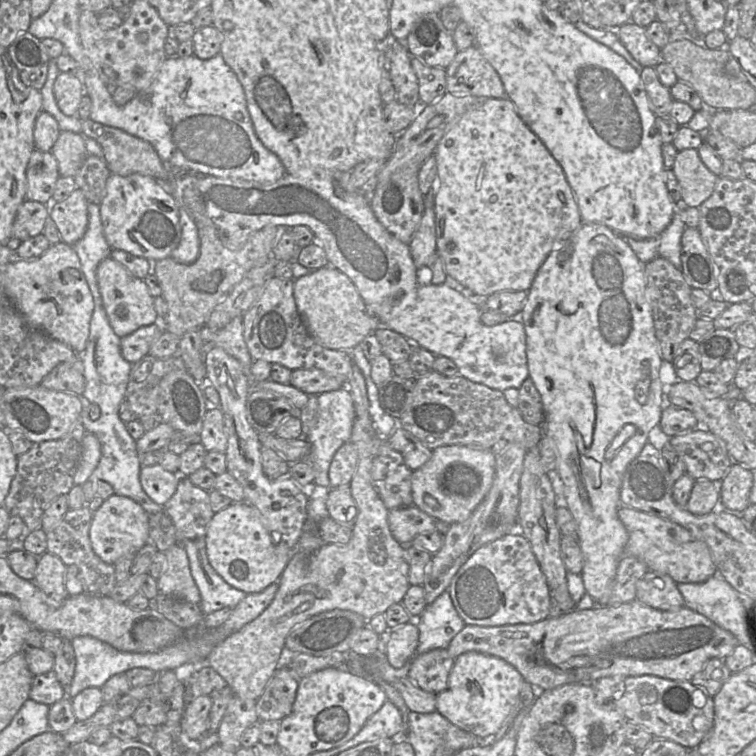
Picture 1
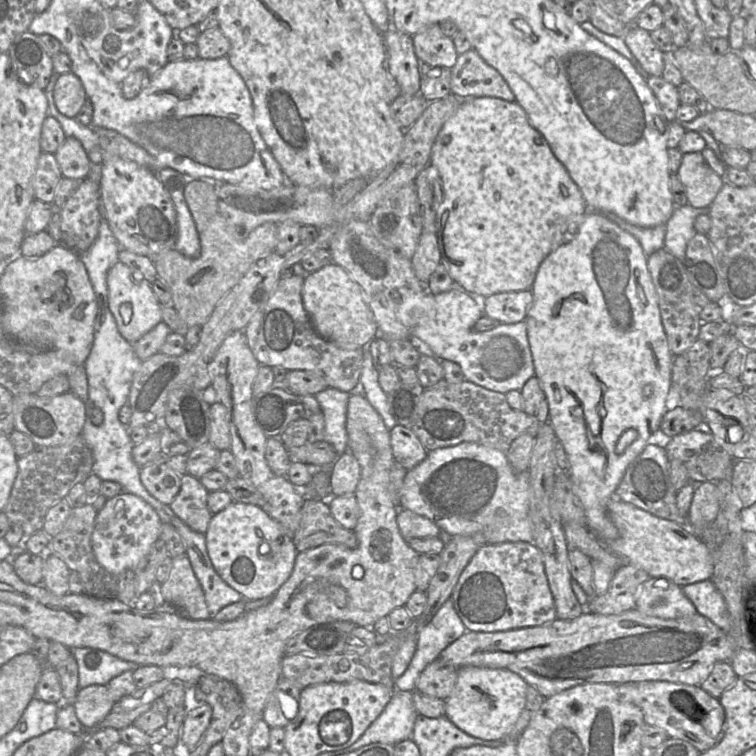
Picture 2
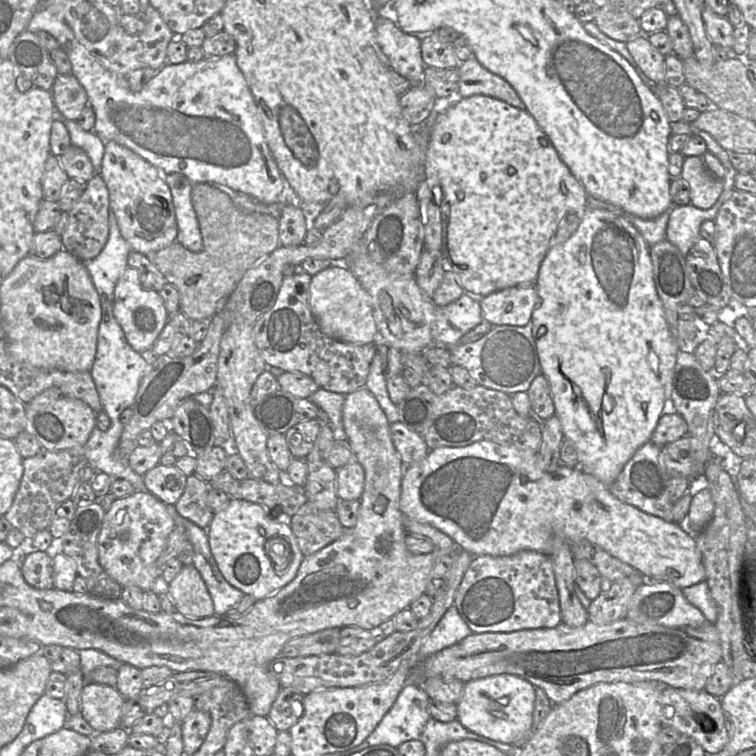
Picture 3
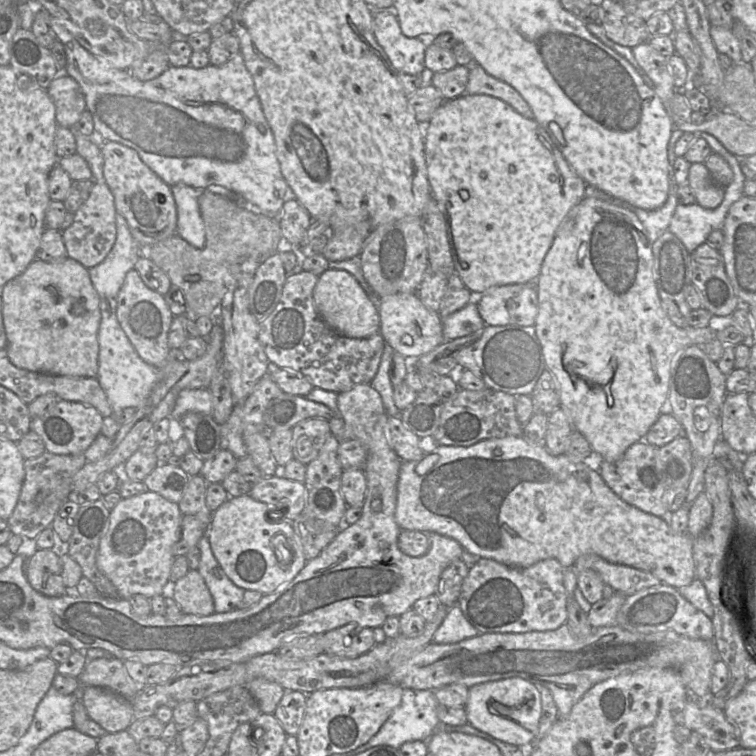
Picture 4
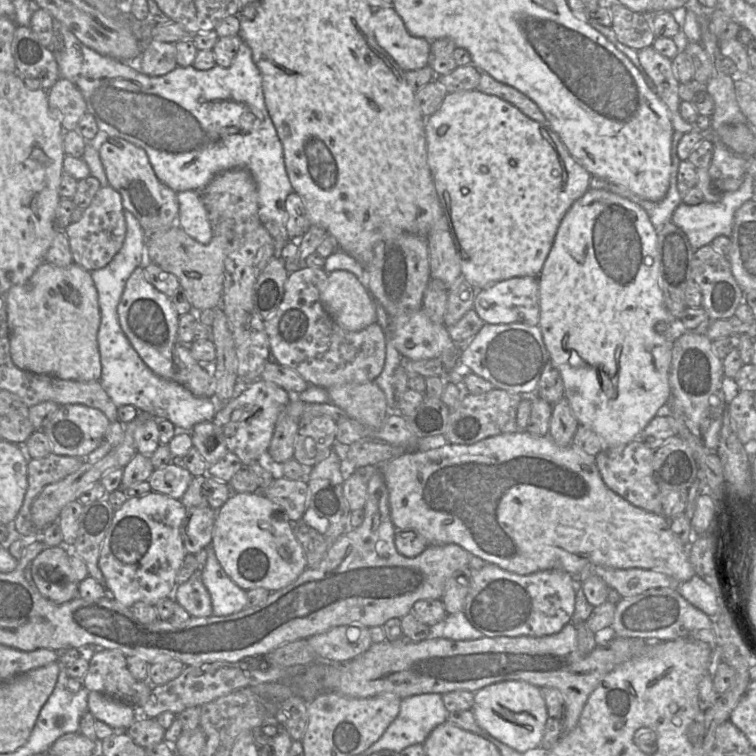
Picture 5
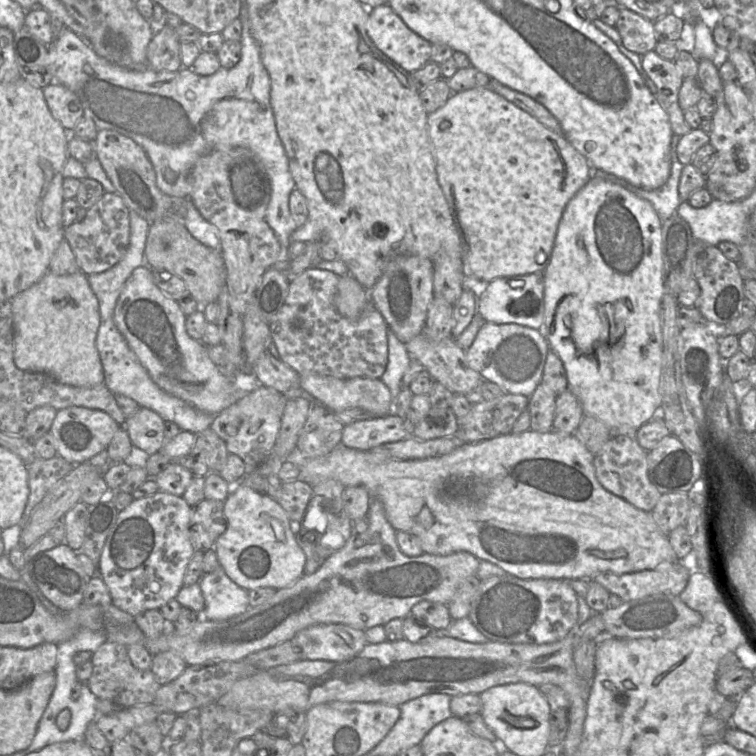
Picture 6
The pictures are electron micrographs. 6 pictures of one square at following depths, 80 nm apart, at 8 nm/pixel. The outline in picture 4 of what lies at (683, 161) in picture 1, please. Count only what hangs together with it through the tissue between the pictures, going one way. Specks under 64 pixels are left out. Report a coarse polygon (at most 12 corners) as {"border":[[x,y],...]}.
{"border":[[692,163],[687,180],[696,203],[713,210],[725,188],[704,163]]}

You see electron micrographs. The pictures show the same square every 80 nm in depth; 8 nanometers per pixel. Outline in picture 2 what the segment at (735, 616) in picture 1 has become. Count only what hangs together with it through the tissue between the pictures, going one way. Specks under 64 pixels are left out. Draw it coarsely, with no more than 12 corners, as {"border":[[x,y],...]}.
{"border":[[710,579],[680,587],[697,613],[730,631],[725,601]]}

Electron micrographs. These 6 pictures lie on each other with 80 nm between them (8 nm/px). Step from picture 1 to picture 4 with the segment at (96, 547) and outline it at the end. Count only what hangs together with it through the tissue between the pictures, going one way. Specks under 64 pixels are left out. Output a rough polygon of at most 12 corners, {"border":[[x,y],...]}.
{"border":[[149,490],[110,511],[97,565],[119,598],[169,592],[182,517]]}

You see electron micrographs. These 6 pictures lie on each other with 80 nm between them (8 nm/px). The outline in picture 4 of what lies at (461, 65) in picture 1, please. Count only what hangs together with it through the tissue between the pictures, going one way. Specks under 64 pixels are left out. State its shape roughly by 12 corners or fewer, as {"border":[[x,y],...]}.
{"border":[[469,66],[466,94],[488,95],[508,103],[525,118],[534,113],[509,84]]}

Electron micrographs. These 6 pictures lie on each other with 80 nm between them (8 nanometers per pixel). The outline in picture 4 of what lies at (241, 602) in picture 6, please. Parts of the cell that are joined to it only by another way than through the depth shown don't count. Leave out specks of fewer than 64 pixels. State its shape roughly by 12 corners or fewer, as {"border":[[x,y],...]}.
{"border":[[207,535],[198,542],[198,571],[216,613],[237,609],[245,589],[236,586],[215,558]]}

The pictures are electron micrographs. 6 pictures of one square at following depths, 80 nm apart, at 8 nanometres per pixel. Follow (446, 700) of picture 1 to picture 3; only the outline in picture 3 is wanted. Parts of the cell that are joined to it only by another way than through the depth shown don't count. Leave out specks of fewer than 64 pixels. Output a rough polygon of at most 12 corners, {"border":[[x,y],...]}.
{"border":[[498,674],[464,683],[457,719],[521,745],[533,730],[535,686]]}

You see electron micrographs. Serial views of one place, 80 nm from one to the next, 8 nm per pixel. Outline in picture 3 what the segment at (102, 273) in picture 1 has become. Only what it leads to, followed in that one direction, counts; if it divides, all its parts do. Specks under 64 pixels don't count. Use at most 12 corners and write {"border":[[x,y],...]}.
{"border":[[125,269],[113,314],[143,355],[170,317],[159,292]]}

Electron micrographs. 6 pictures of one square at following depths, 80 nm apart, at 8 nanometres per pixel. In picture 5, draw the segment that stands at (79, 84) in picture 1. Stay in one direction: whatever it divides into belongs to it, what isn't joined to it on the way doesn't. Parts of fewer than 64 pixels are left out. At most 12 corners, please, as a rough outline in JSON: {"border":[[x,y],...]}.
{"border":[[59,77],[47,91],[53,116],[73,131],[87,112],[80,90]]}

